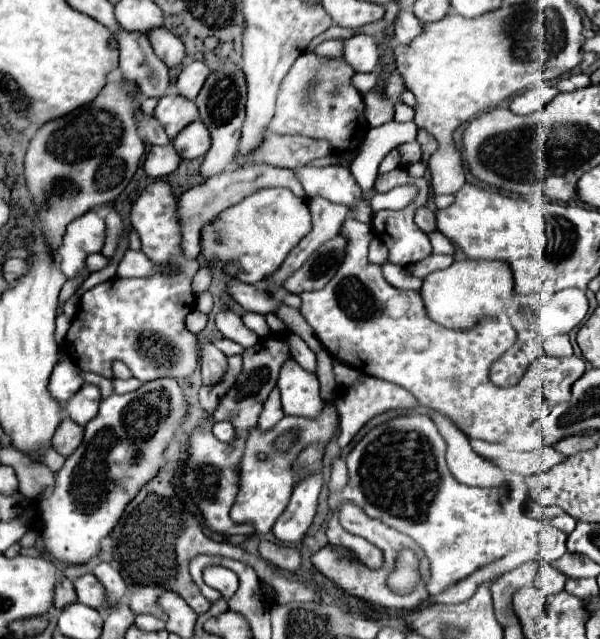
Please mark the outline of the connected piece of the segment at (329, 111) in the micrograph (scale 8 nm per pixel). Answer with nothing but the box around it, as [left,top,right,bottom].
[269,52,367,152]

